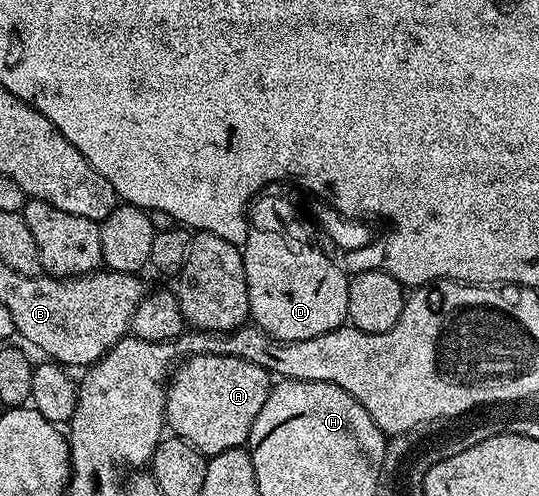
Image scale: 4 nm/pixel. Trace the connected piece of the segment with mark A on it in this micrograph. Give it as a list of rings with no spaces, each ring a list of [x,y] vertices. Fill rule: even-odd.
[[[192,354],[174,367],[166,385],[166,425],[174,437],[184,438],[204,456],[246,447],[253,420],[257,420],[272,385],[272,375],[257,364],[249,364],[249,360],[224,354]]]

